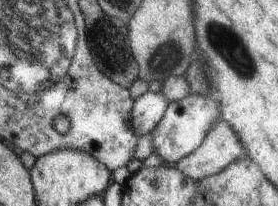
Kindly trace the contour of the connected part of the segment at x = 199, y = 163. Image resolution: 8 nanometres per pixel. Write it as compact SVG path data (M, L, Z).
M218 119L214 127L209 129L203 143L182 160L178 160L176 168L194 181L198 181L222 171L244 155L239 134L228 122Z

